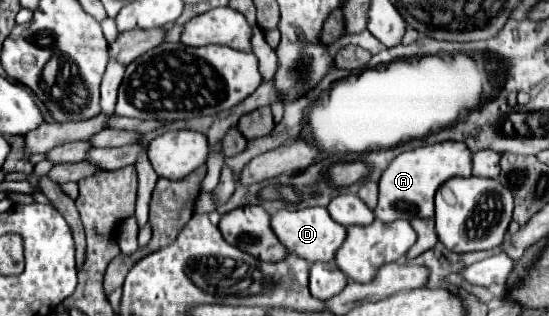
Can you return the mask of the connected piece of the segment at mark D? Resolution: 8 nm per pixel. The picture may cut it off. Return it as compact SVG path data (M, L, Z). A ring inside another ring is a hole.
M303 208L303 210L279 210L271 216L271 228L277 238L297 256L305 258L307 262L333 262L339 246L345 240L345 228L335 222L327 208Z

